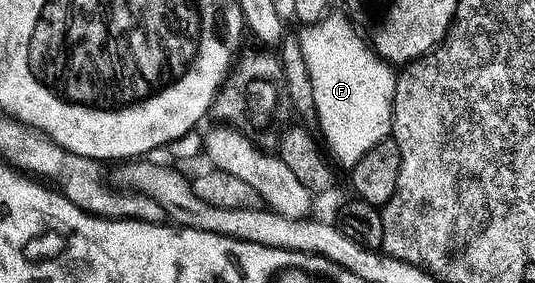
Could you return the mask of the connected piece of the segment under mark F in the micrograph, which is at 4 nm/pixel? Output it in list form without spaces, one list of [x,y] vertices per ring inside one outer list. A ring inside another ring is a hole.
[[[324,17],[306,27],[304,34],[298,35],[301,48],[304,50],[305,61],[313,80],[316,96],[316,112],[318,129],[323,129],[322,139],[327,140],[326,147],[330,150],[336,163],[344,162],[347,168],[354,168],[377,144],[388,141],[392,137],[391,121],[393,120],[393,100],[395,99],[395,83],[397,74],[388,63],[384,62],[369,45],[368,39],[358,34],[356,23],[350,17]]]

